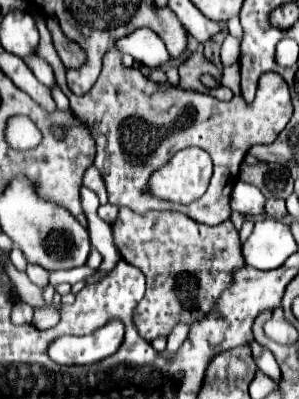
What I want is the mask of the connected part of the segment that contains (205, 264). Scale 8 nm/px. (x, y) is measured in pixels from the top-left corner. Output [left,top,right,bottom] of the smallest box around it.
[112,209,244,341]

